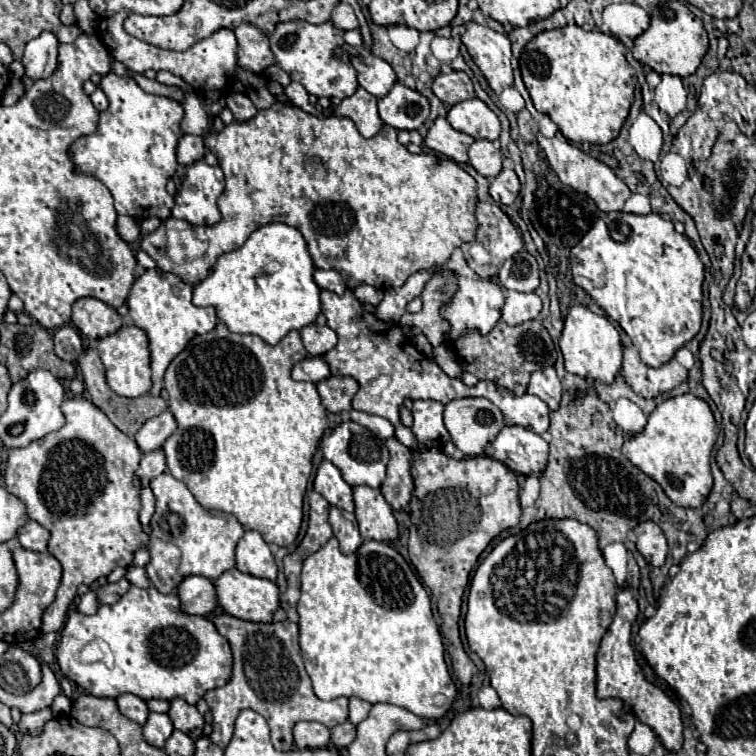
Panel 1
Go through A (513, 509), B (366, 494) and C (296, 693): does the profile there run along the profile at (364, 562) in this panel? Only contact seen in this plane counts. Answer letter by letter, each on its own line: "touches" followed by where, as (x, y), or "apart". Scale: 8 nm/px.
A: touches (436, 618)
B: touches (378, 540)
C: touches (308, 673)

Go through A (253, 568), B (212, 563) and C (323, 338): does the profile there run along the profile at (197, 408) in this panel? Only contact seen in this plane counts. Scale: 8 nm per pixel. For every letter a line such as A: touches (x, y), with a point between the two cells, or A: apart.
A: touches (261, 535)
B: touches (204, 506)
C: touches (303, 344)

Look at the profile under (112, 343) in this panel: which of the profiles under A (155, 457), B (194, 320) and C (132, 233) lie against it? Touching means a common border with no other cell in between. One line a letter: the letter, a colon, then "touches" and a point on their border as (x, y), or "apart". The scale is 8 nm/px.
A: apart
B: touches (148, 351)
C: apart

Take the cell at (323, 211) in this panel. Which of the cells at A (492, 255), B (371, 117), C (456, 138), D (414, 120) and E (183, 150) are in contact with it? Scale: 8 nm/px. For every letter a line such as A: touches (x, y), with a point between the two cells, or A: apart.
A: touches (476, 226)
B: touches (357, 128)
C: touches (447, 158)
D: touches (391, 126)
E: touches (204, 142)

